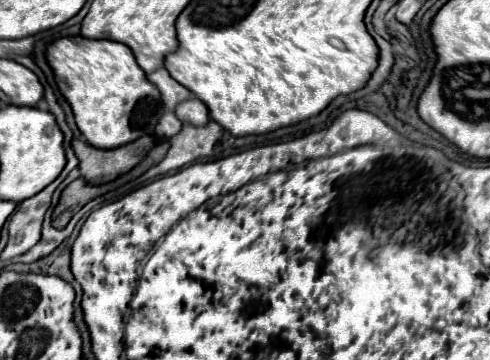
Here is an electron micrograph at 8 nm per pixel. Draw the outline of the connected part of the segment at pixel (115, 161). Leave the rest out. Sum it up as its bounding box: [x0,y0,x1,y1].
[72,136,154,184]

